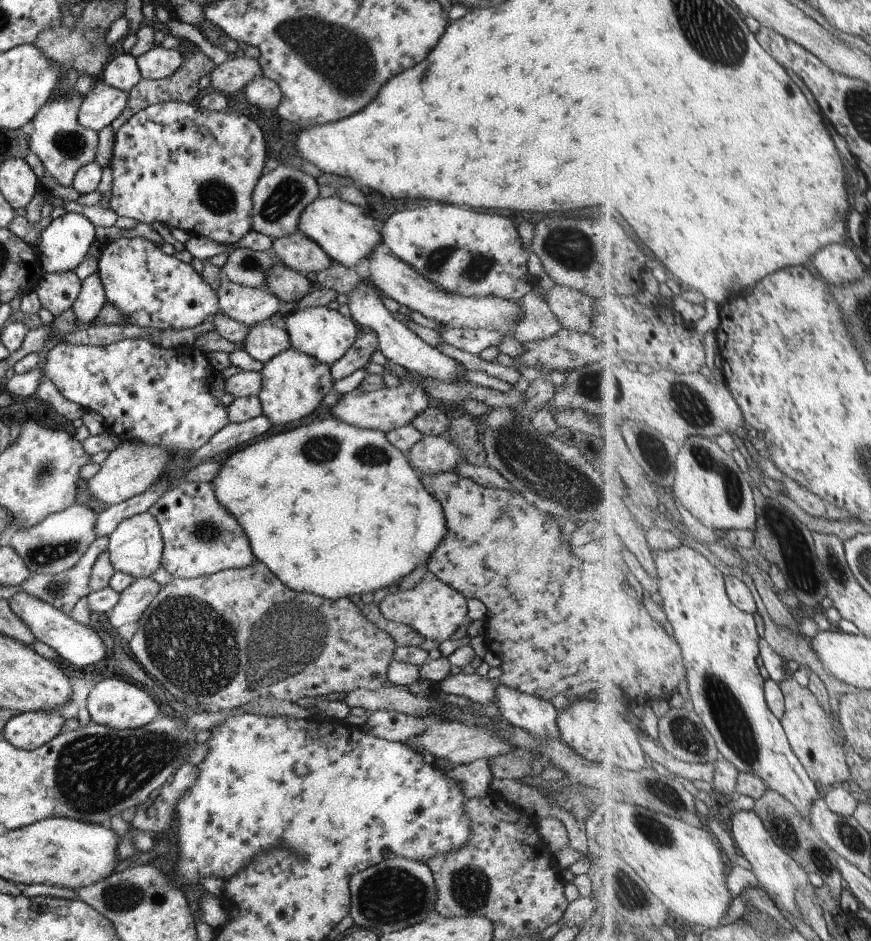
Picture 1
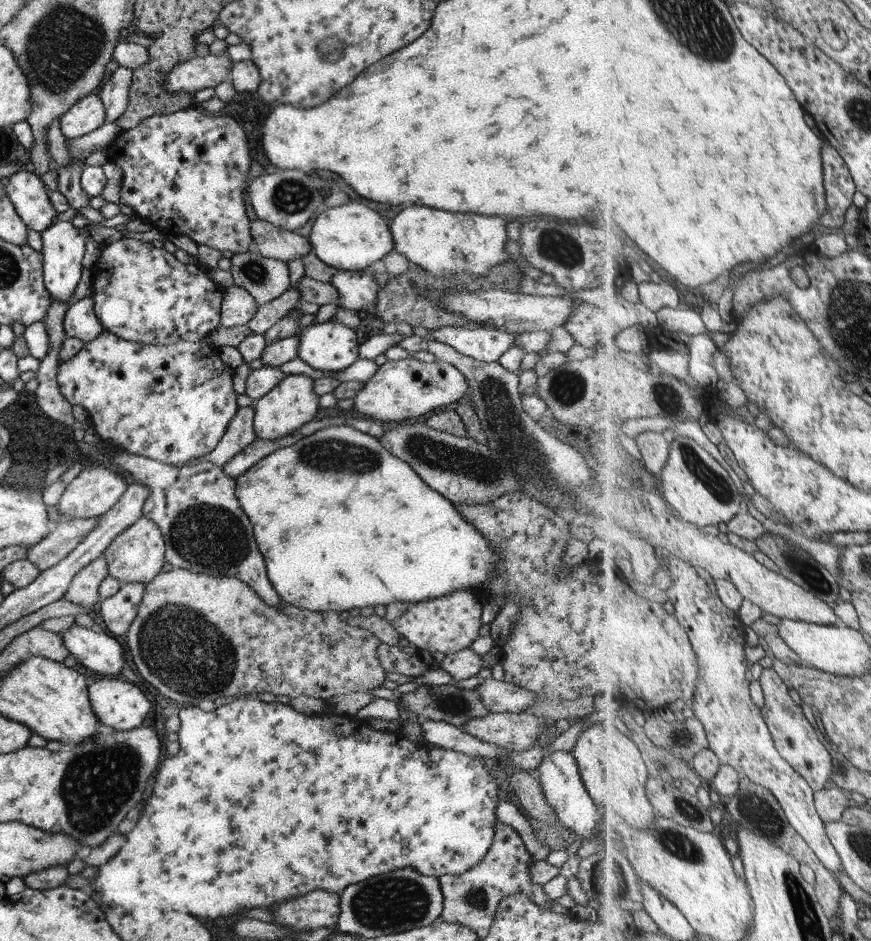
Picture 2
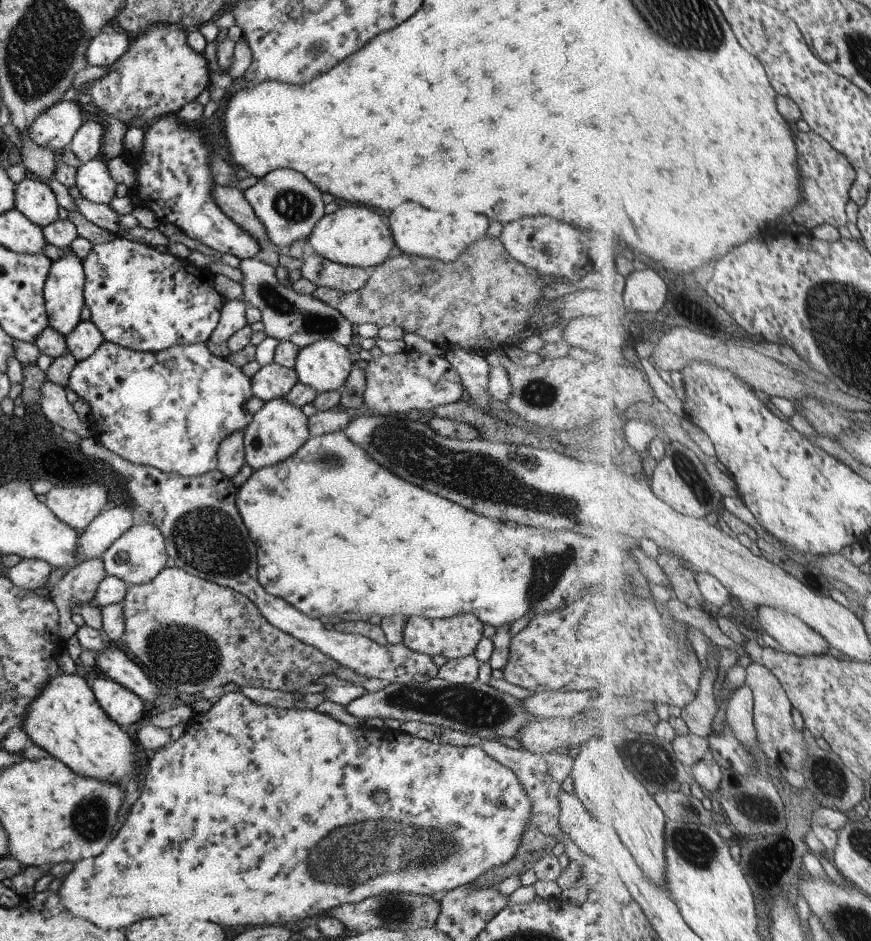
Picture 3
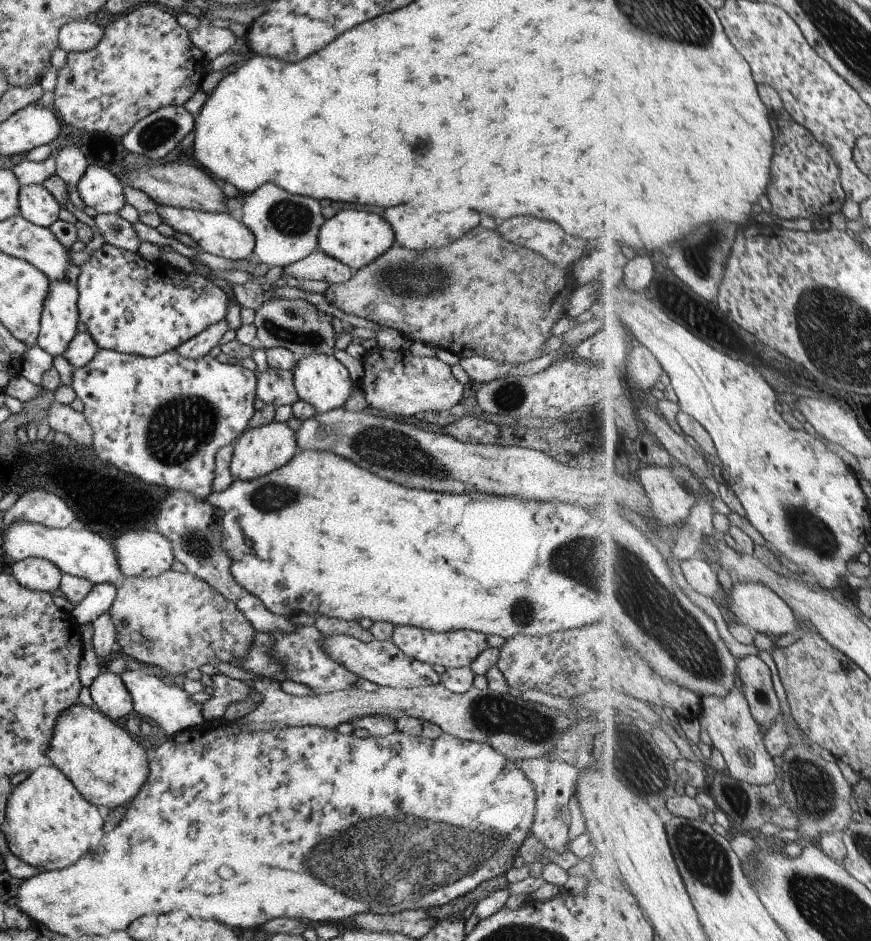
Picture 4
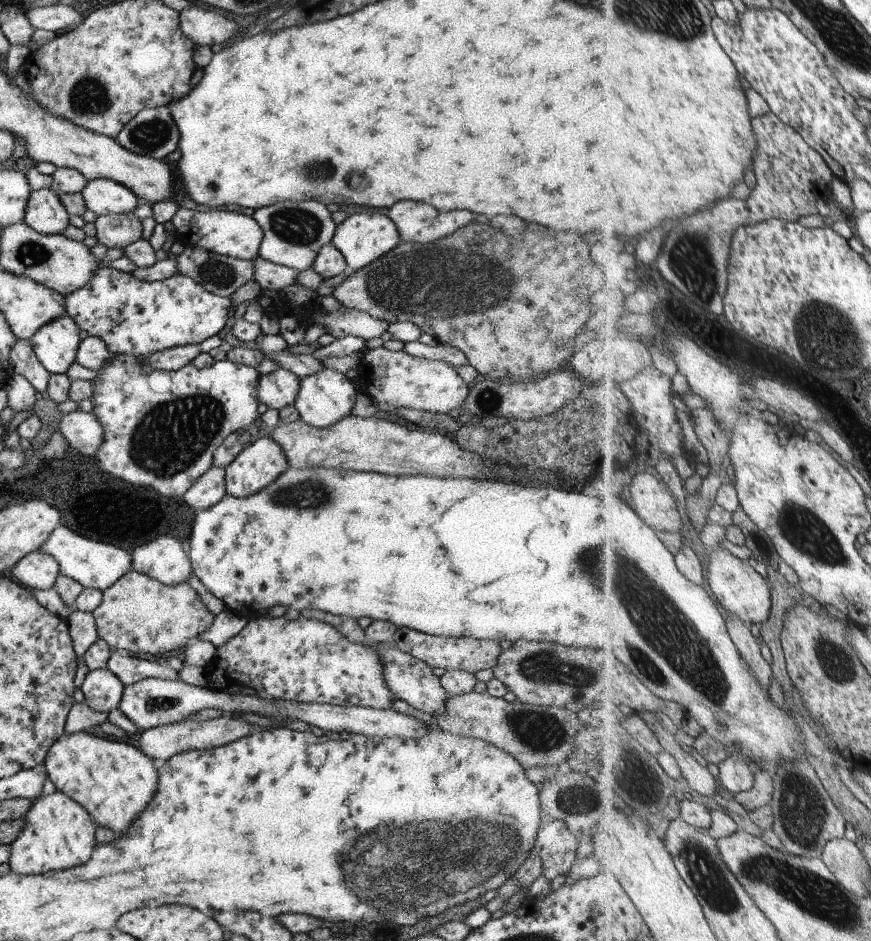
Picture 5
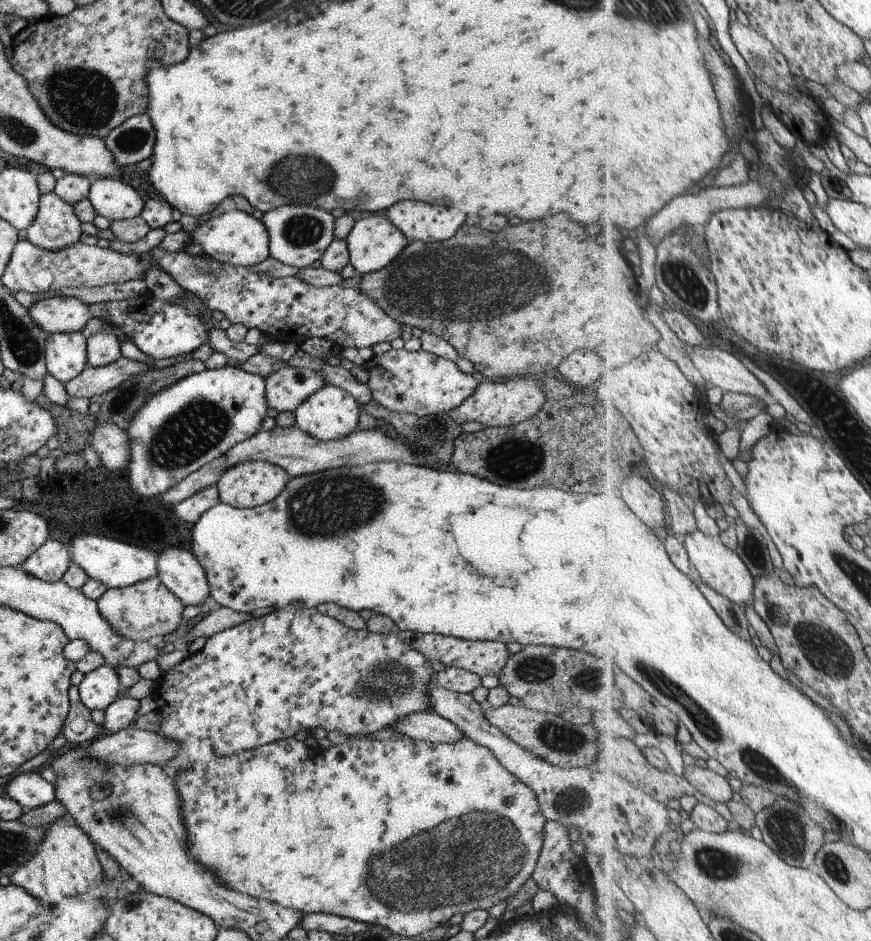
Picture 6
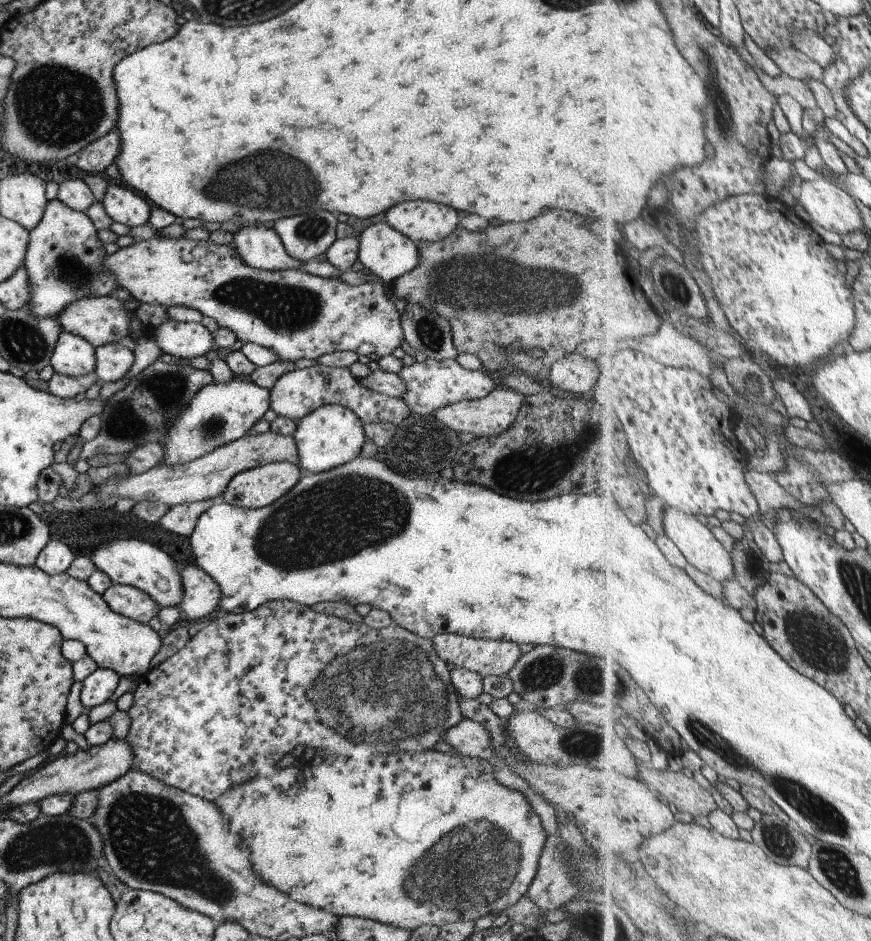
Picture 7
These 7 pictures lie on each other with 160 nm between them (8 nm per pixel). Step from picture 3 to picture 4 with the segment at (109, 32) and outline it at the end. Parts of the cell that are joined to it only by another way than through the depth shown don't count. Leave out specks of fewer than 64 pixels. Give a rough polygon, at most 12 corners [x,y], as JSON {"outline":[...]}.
{"outline":[[85,19],[64,24],[58,42],[66,53],[91,50],[103,27]]}

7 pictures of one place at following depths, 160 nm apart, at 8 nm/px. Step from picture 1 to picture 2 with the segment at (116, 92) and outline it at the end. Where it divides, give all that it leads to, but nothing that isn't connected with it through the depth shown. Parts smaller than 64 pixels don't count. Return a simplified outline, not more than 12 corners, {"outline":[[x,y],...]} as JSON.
{"outline":[[97,91],[60,116],[67,139],[79,138],[105,123]]}

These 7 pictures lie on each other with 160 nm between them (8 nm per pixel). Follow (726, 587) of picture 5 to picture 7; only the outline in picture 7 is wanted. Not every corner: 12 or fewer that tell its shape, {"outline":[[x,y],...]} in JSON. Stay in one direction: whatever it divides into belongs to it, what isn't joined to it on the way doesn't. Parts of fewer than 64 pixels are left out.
{"outline":[[666,504],[665,534],[693,566],[737,580],[733,554],[711,527]]}

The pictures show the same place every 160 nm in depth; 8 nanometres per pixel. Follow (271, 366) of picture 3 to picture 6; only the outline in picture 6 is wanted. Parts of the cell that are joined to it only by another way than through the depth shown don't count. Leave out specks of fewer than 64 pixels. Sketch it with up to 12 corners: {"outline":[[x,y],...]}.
{"outline":[[281,366],[263,380],[266,403],[294,411],[325,384],[317,371]]}

